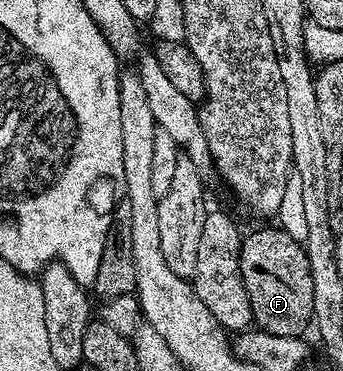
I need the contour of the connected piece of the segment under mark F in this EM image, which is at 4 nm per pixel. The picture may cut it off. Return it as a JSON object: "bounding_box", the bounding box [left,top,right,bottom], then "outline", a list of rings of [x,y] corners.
{"bounding_box":[238,227,314,337],"outline":[[[279,227],[258,229],[241,238],[238,246],[238,269],[248,291],[248,299],[254,316],[253,324],[263,333],[281,337],[302,337],[305,329],[311,328],[314,319],[312,303],[312,267],[308,263],[306,246]]]}

